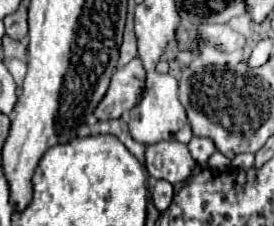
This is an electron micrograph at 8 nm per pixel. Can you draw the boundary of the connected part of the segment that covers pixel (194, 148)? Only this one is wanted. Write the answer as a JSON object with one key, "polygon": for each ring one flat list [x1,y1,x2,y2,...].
{"polygon":[[191,138,191,142,187,144,191,156,201,164,207,162,209,156,215,152,215,144,211,138]]}

